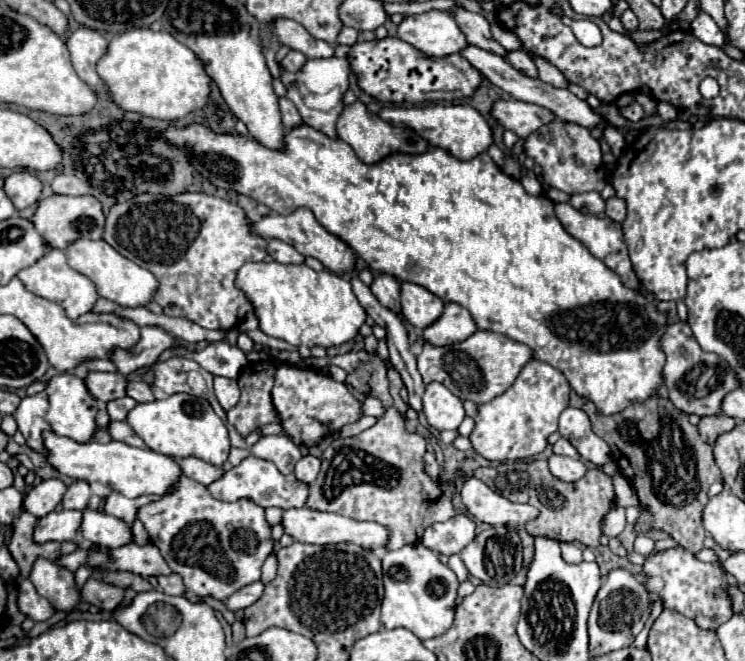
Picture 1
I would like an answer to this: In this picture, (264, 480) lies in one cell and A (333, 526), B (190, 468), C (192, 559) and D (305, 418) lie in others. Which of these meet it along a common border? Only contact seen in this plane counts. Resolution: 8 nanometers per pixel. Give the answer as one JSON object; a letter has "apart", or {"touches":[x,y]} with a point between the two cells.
{"A":{"touches":[294,507]},"B":{"touches":[215,480]},"C":{"touches":[233,500]},"D":"apart"}

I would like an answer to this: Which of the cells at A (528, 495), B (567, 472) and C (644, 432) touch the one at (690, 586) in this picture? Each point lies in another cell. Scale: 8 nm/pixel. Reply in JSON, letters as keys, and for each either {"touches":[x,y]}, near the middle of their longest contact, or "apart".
{"A":"apart","B":"apart","C":{"touches":[687,550]}}

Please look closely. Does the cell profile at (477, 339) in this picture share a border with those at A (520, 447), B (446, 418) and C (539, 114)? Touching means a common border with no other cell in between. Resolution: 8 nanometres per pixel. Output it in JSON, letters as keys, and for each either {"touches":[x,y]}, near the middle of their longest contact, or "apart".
{"A":{"touches":[509,386]},"B":{"touches":[446,388]},"C":"apart"}

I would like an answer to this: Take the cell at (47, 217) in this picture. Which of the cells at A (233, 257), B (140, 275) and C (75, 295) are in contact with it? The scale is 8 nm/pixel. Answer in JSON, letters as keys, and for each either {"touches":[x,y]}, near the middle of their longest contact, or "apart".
{"A":{"touches":[104,225]},"B":{"touches":[81,238]},"C":{"touches":[56,248]}}

